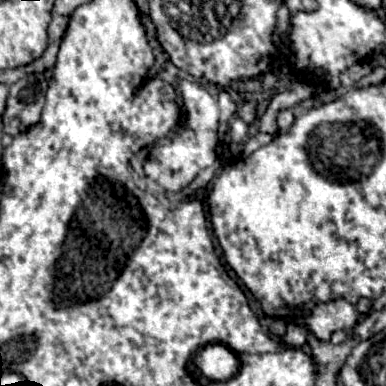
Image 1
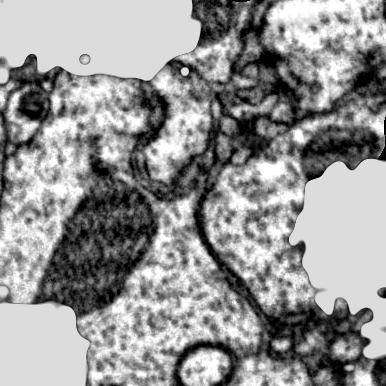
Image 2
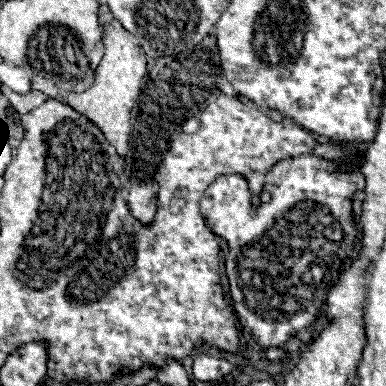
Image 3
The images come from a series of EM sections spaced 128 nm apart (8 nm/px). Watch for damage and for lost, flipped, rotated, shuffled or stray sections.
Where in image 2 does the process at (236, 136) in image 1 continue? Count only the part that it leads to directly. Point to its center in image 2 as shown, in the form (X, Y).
(228, 126)

